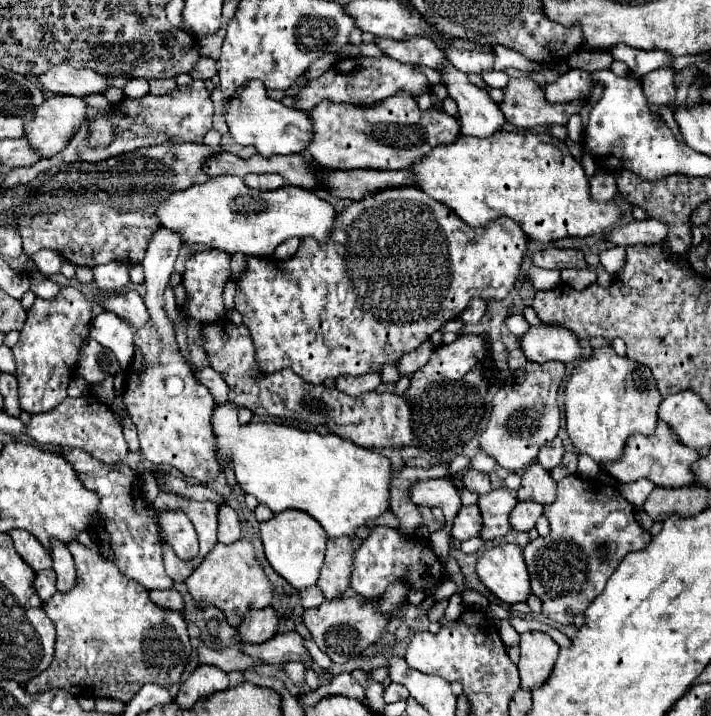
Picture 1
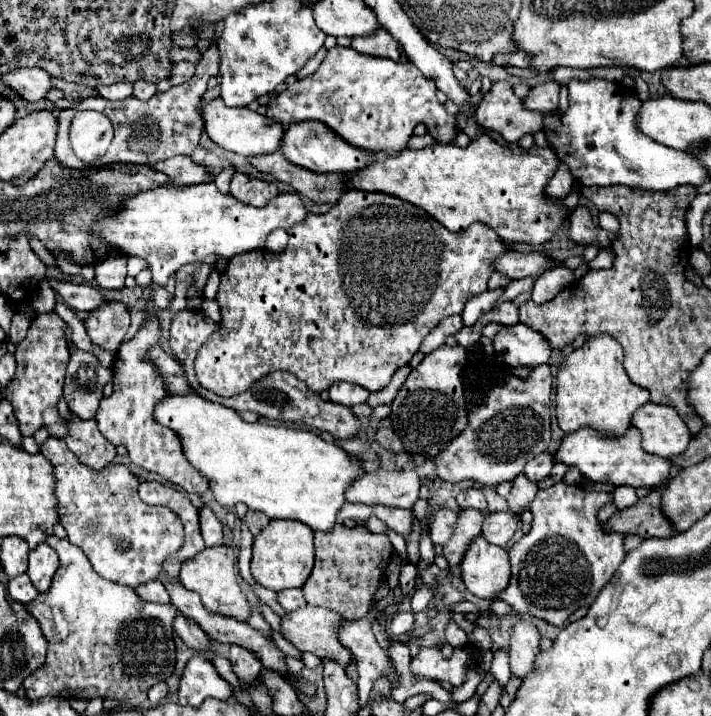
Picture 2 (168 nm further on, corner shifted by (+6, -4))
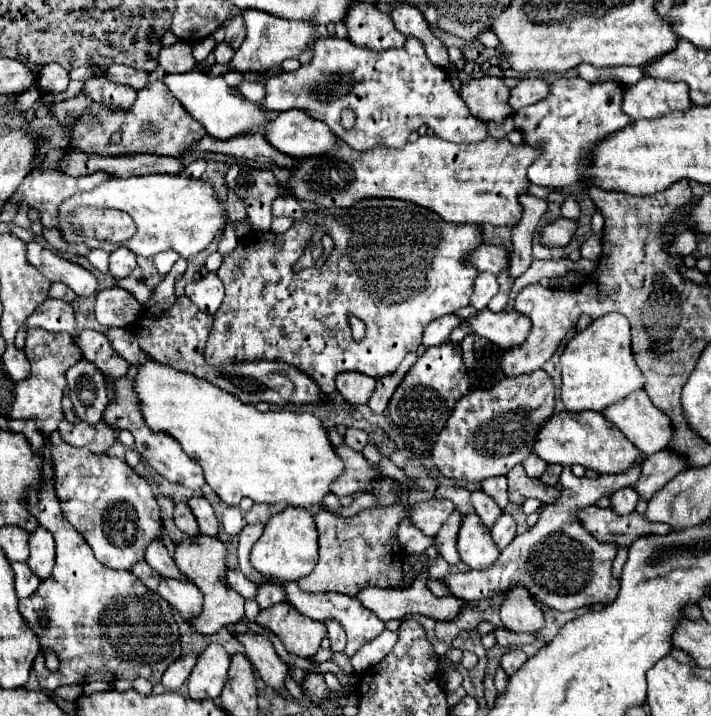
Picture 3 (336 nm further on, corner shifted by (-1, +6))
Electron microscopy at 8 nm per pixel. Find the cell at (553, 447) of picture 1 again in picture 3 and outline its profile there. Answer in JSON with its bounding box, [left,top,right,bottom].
[523,454,547,478]

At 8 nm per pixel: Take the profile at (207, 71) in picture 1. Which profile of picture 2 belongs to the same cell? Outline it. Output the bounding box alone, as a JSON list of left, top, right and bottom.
[170,62,196,86]

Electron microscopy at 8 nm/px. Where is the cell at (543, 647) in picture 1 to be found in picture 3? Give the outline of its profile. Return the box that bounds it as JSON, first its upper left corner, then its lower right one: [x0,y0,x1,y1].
[501,588,543,632]

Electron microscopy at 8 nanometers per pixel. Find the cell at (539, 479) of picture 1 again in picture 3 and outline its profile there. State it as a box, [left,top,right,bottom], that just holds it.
[507,466,561,504]

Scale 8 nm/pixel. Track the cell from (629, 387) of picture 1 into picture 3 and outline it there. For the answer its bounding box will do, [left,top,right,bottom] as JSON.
[561,312,643,412]

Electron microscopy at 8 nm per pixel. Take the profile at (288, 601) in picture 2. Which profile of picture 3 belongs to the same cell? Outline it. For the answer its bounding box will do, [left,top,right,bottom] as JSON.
[255,584,285,610]

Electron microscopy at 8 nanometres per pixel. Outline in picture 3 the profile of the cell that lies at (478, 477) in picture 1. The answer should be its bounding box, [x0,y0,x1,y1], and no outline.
[471,490,501,530]

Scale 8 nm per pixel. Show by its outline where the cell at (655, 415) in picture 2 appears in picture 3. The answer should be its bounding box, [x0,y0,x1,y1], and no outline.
[601,390,671,456]

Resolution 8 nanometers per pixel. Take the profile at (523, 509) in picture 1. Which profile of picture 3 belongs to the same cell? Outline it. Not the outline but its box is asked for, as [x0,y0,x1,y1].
[491,514,515,550]

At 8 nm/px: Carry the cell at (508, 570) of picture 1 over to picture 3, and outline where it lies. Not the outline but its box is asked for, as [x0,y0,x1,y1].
[457,514,499,570]

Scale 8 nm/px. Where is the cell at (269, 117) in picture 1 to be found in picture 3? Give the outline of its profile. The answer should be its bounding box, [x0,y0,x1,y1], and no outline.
[163,68,269,140]

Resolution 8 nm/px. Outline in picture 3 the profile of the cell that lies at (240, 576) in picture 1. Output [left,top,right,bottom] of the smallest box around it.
[173,536,245,634]

